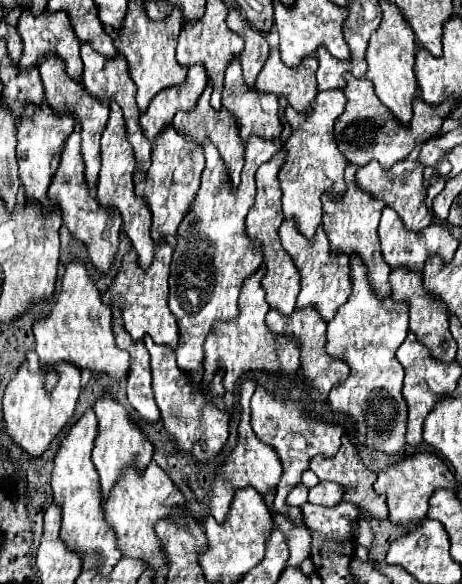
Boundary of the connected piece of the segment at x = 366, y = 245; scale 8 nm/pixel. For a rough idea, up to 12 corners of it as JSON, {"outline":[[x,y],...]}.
{"outline":[[345,169],[347,195],[323,199],[333,253],[357,253],[375,295],[389,295],[377,225],[385,203]]}

